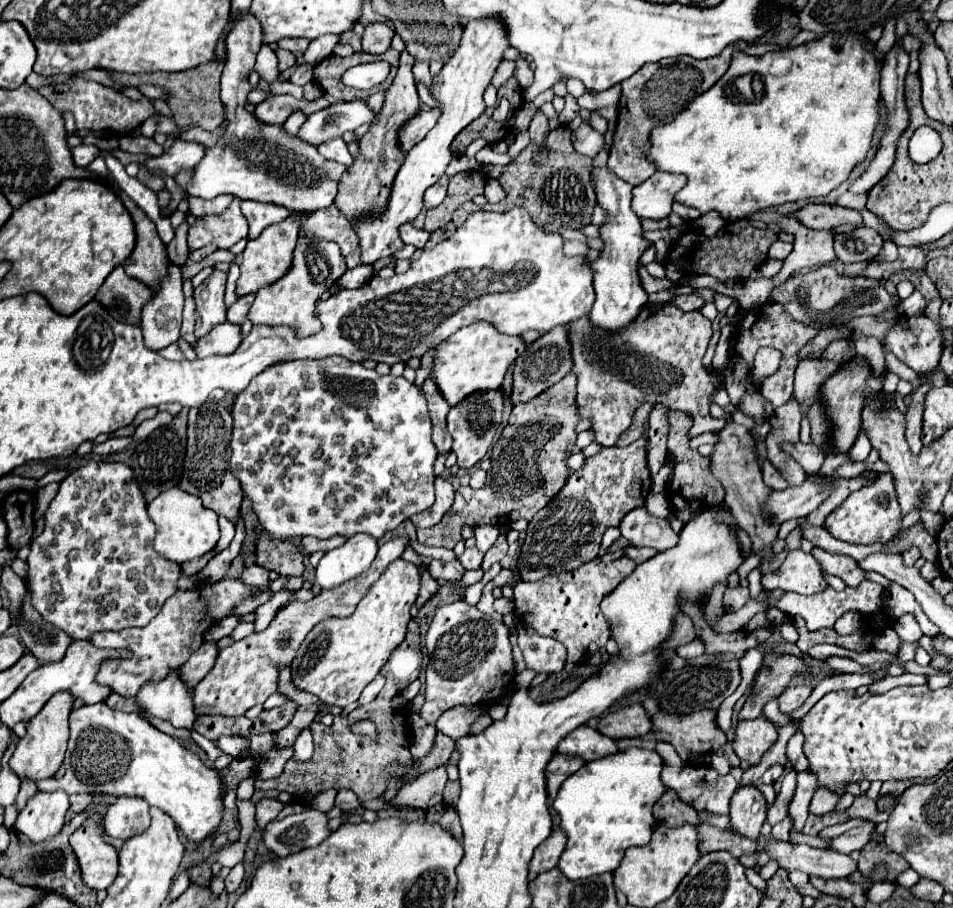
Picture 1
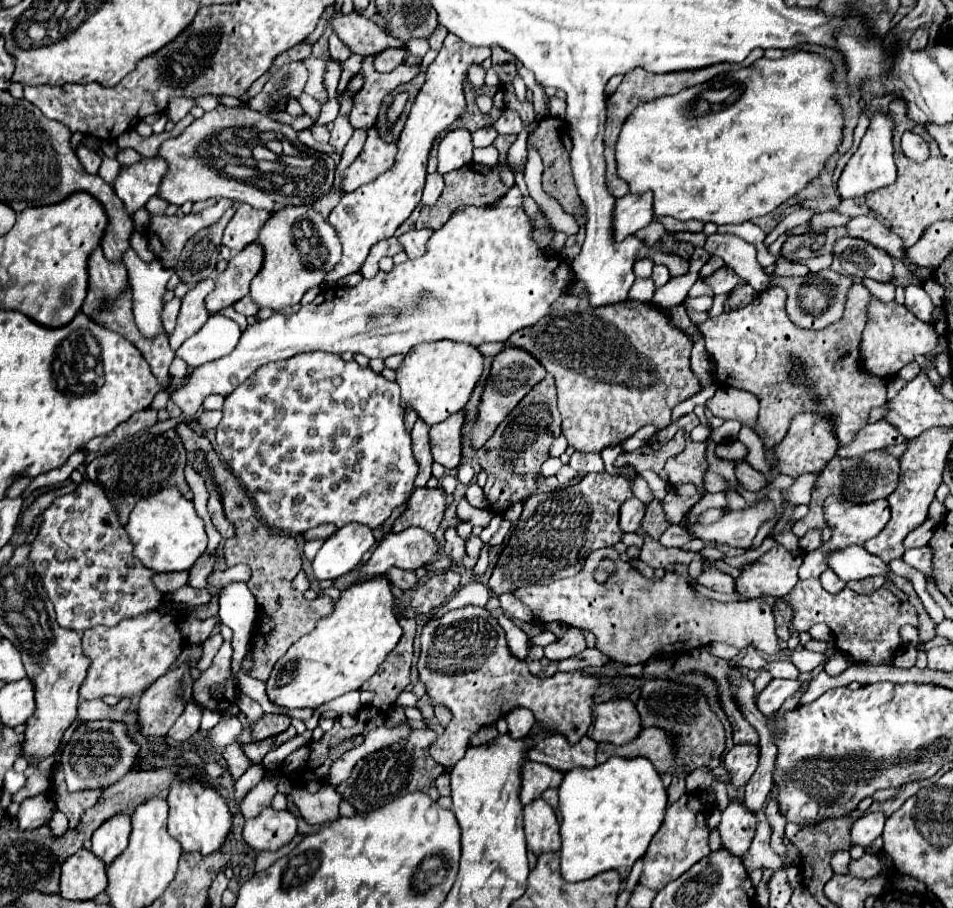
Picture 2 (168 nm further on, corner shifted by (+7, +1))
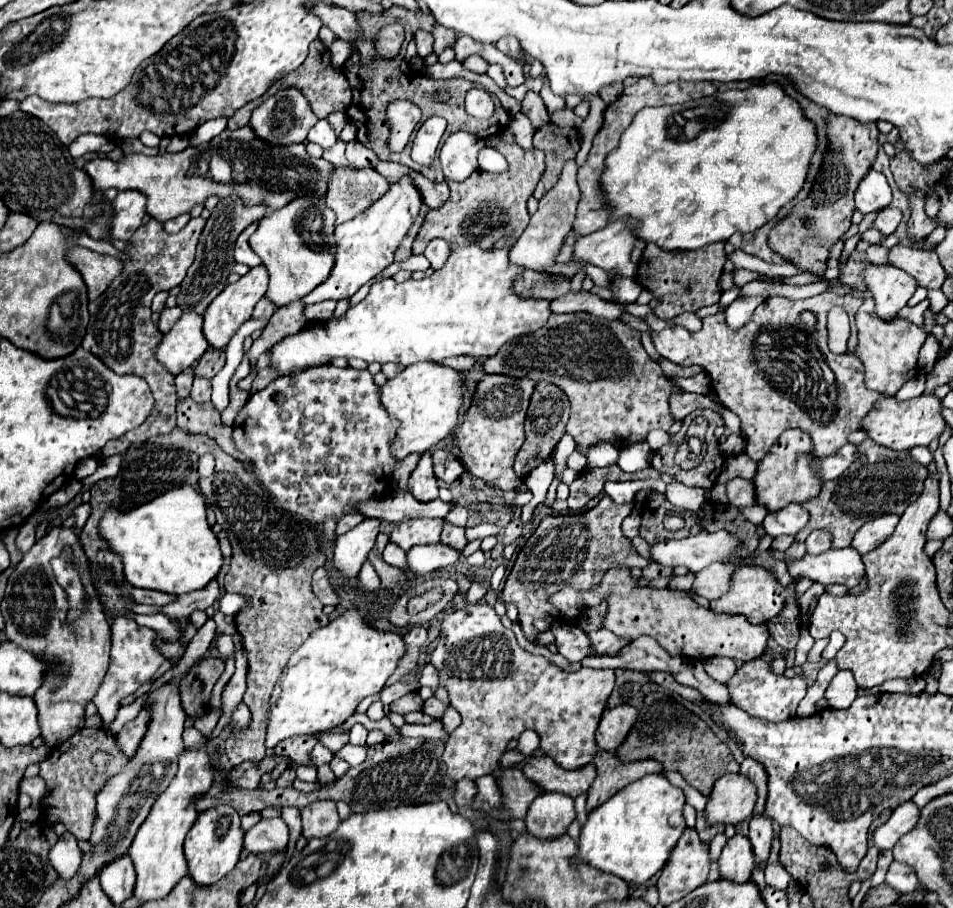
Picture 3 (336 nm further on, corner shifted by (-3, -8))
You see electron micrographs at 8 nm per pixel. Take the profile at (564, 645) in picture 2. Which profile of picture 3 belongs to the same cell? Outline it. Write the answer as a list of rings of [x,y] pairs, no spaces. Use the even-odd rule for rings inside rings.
[[[601,628],[597,632],[591,632],[589,638],[591,638],[591,644],[593,644],[593,648],[597,650],[599,656],[617,654],[623,646],[627,646],[625,638],[619,638],[615,634],[611,634],[611,630],[605,630],[605,628]]]

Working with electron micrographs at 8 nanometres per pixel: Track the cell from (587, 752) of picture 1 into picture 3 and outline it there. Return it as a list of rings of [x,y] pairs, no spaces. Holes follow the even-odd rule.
[[[529,758],[521,766],[523,774],[539,786],[543,792],[561,792],[571,798],[585,794],[595,780],[595,766],[585,766],[581,770],[563,770],[553,762],[553,758]]]

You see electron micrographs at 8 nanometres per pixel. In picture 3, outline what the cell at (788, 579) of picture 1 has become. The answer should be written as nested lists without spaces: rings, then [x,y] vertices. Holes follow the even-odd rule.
[[[741,566],[739,570],[735,570],[735,574],[731,576],[731,590],[727,594],[723,594],[723,598],[717,598],[711,602],[711,610],[715,610],[717,614],[741,614],[745,616],[751,624],[763,624],[769,618],[777,616],[783,608],[783,602],[787,596],[795,596],[795,582],[791,582],[789,588],[783,588],[769,570],[761,568],[761,566]]]

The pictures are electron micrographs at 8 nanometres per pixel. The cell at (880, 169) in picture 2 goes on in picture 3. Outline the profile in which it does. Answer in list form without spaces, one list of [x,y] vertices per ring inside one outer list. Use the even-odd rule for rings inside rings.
[[[871,168],[867,176],[859,182],[859,188],[855,192],[855,208],[861,214],[869,214],[887,208],[889,204],[891,204],[891,188],[887,184],[887,178]]]

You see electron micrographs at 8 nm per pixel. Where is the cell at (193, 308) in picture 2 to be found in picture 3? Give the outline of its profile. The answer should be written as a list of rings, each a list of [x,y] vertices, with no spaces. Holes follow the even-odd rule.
[[[187,312],[175,322],[175,326],[163,334],[163,342],[159,342],[155,350],[155,358],[167,366],[171,374],[181,374],[187,370],[201,354],[209,348],[203,338],[203,316],[195,312]]]

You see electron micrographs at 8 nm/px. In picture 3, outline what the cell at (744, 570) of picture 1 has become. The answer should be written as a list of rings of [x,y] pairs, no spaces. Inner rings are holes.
[[[789,504],[779,512],[771,512],[763,520],[763,528],[769,536],[791,534],[795,536],[809,522],[809,514],[799,504]]]

